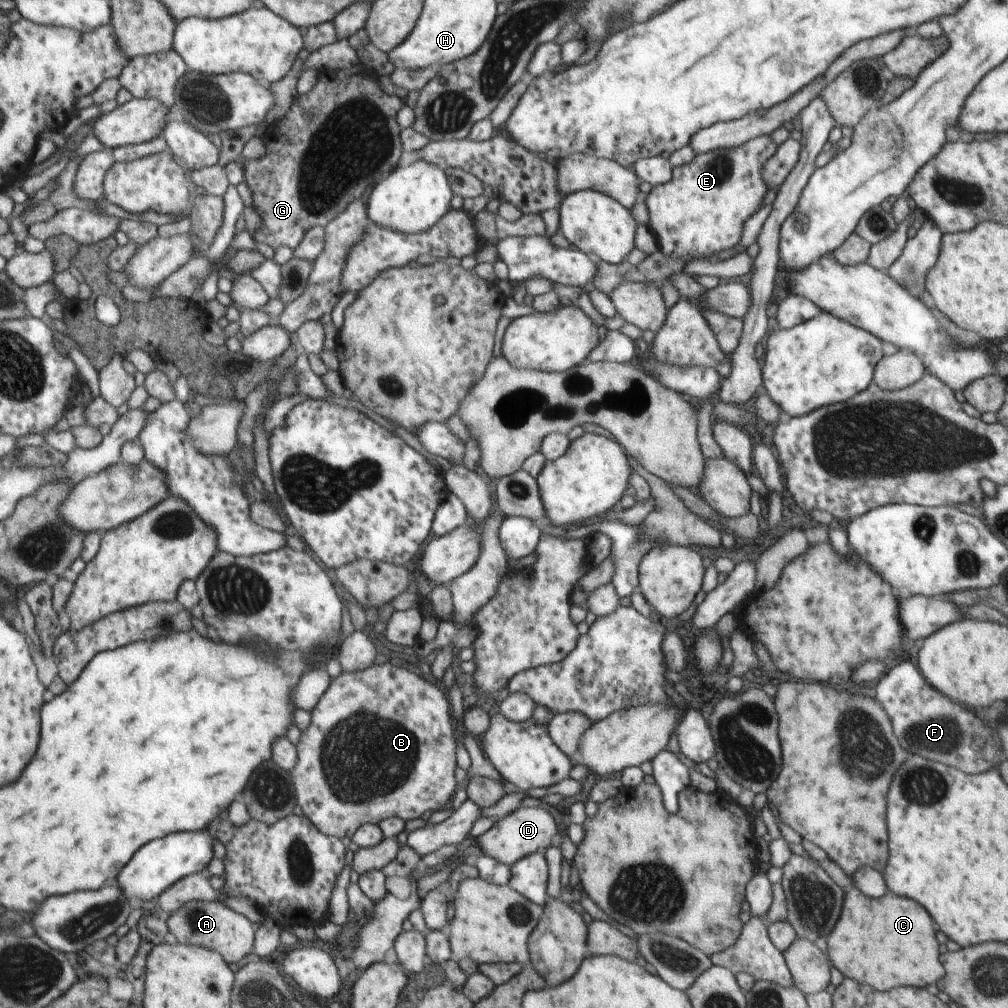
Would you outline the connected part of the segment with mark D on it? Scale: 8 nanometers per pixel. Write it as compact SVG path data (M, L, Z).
M518 808L508 816L497 819L494 826L476 840L478 848L482 850L482 855L492 856L508 867L518 860L536 853L545 851L559 840L559 827L554 820L554 816L543 808Z

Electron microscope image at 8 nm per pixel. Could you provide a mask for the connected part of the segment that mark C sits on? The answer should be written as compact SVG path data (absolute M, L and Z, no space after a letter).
M856 886L846 889L840 919L828 934L830 963L845 978L888 991L898 986L930 986L944 976L940 946L930 914L914 900L886 894L878 900L866 898Z

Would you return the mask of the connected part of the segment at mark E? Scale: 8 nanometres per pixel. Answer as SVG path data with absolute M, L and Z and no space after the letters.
M763 135L752 140L748 140L746 144L738 146L738 148L718 148L717 151L696 155L696 158L694 158L690 164L673 168L672 178L669 182L652 187L650 193L644 197L644 201L648 207L648 216L650 217L650 222L648 222L647 226L649 231L656 238L656 242L658 242L658 246L660 247L662 254L670 256L673 259L688 257L706 258L736 246L740 240L744 222L746 222L746 220L748 220L751 216L754 216L754 214L761 209L762 204L765 203L764 196L767 194L768 188L766 182L764 182L762 178L762 166L764 166L764 164L766 164L766 162L774 156L774 152L776 152L776 150L778 150L778 144L773 142L772 136L770 135Z

